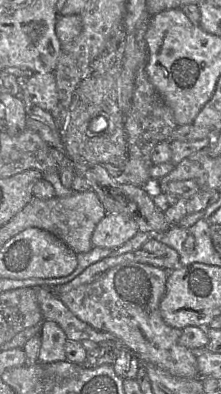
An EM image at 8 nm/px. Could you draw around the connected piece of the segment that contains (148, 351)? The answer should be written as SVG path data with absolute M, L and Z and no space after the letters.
M123 263L94 282L60 293L58 297L81 321L116 336L141 362L154 364L178 377L200 378L197 357L179 343L182 330L167 325L160 314L167 275L168 271L153 265Z

